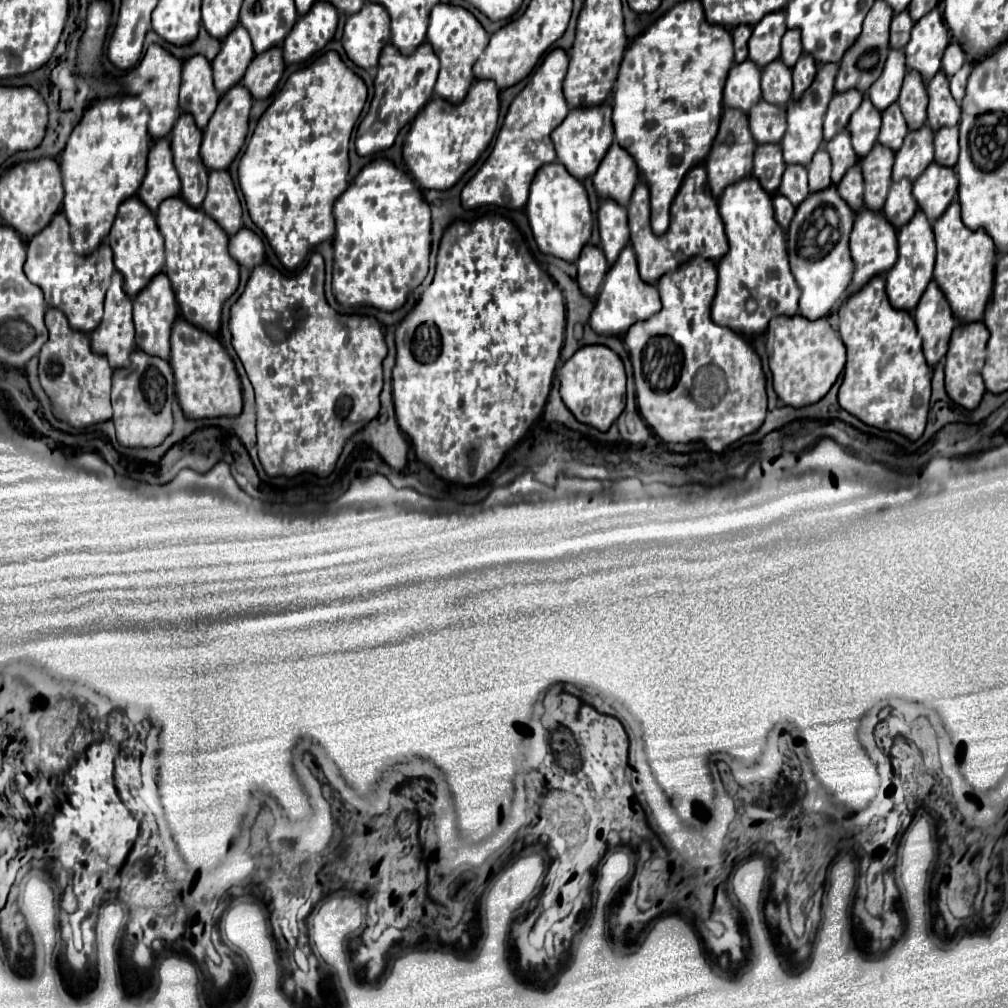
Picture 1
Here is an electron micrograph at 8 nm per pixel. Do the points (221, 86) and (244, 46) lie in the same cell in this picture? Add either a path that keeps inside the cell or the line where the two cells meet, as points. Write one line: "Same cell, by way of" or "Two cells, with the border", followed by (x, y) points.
Same cell, by way of (240, 69), (247, 47)

